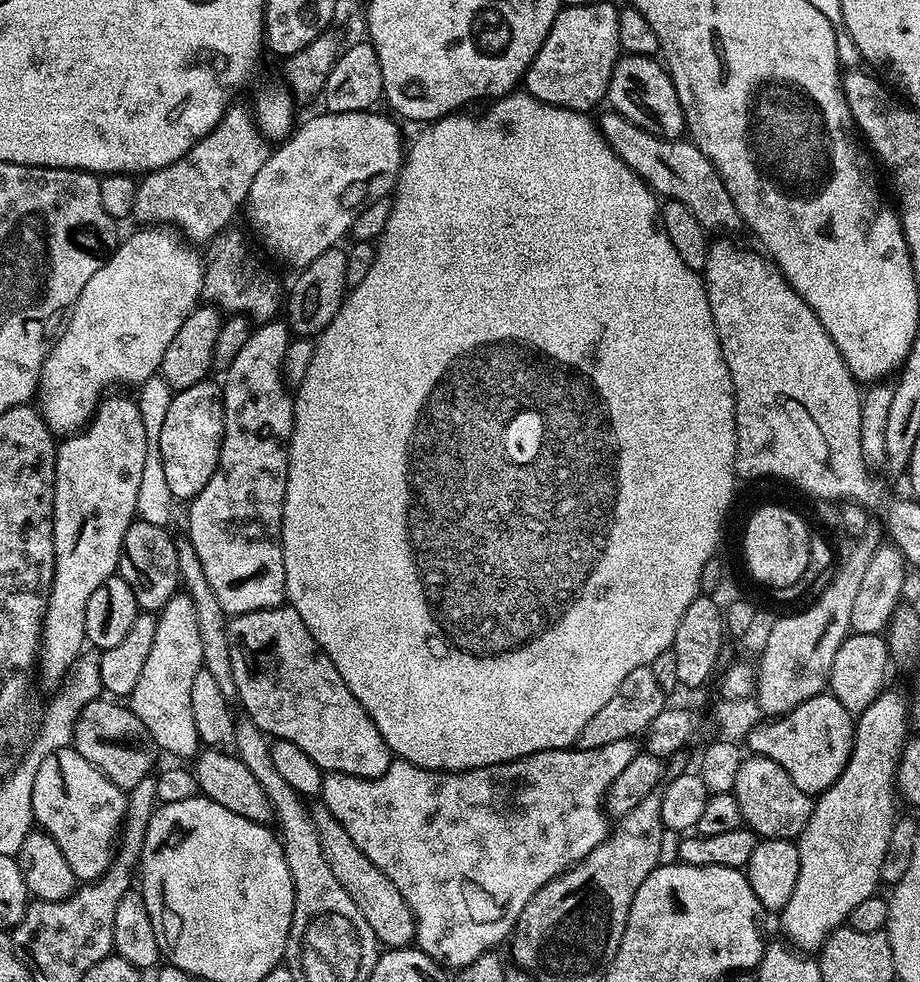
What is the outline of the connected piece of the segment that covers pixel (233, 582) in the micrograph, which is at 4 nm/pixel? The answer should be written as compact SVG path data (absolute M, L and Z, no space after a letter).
M277 318L261 323L253 327L248 334L248 341L238 350L238 358L230 362L230 366L223 373L222 391L224 394L224 437L220 447L218 466L206 482L206 486L187 505L188 508L188 532L186 538L194 546L194 554L198 554L198 562L202 562L202 570L206 570L206 582L210 582L210 590L218 598L218 606L222 606L225 616L231 618L241 616L247 612L257 612L267 608L278 608L286 600L286 566L282 554L282 542L280 531L282 530L282 518L284 517L284 499L286 498L286 478L288 477L288 443L292 437L292 419L294 418L294 396L289 385L285 381L284 359L287 357L287 348L290 343L290 329L283 319Z

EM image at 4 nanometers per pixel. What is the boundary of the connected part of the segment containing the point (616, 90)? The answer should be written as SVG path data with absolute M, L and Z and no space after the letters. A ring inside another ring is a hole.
M621 55L610 74L606 97L611 111L626 118L634 126L667 140L679 140L685 135L684 111L678 102L672 77L659 59L651 56Z

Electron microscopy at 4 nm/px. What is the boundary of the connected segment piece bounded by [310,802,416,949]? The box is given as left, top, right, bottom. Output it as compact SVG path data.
M313 803L310 811L320 835L322 852L334 878L338 878L342 890L354 898L354 906L358 906L358 910L362 910L362 918L370 922L370 930L374 930L377 941L385 949L409 947L416 939L416 918L406 898L402 898L402 890L398 890L398 886L394 886L394 882L390 882L390 878L386 878L386 874L382 874L382 870L378 870L378 866L374 866L374 862L370 862L362 850L358 850L358 846L354 846L354 838L346 834L346 826L342 826L342 822L330 814L326 805Z

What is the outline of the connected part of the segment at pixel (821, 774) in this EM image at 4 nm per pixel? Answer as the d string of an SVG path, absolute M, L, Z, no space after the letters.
M821 694L794 706L784 716L764 718L753 726L746 739L746 748L753 756L765 756L778 762L790 774L794 786L809 794L827 790L842 774L852 753L854 716L830 694Z

